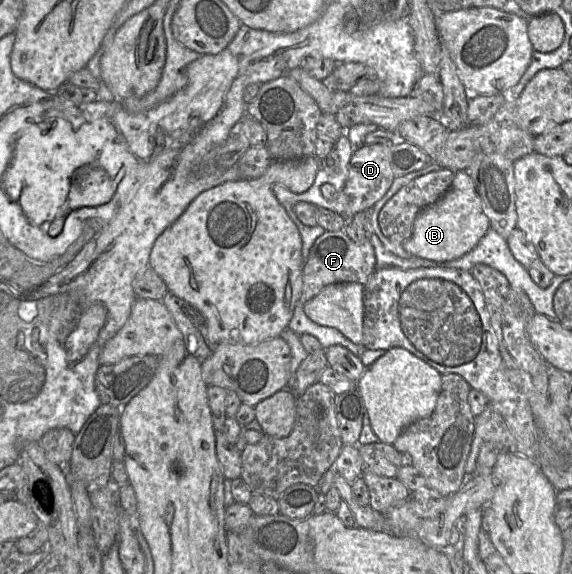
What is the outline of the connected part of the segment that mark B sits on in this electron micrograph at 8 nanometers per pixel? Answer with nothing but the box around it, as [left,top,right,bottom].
[402,170,490,262]

